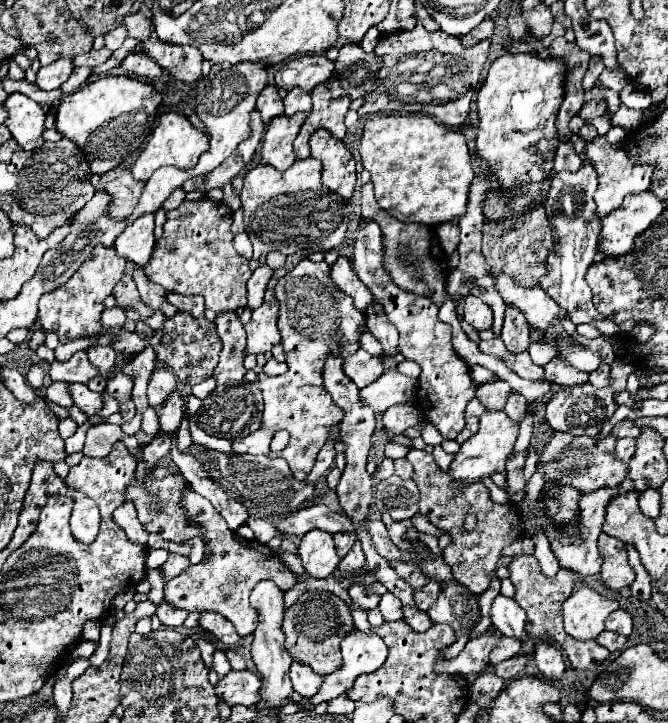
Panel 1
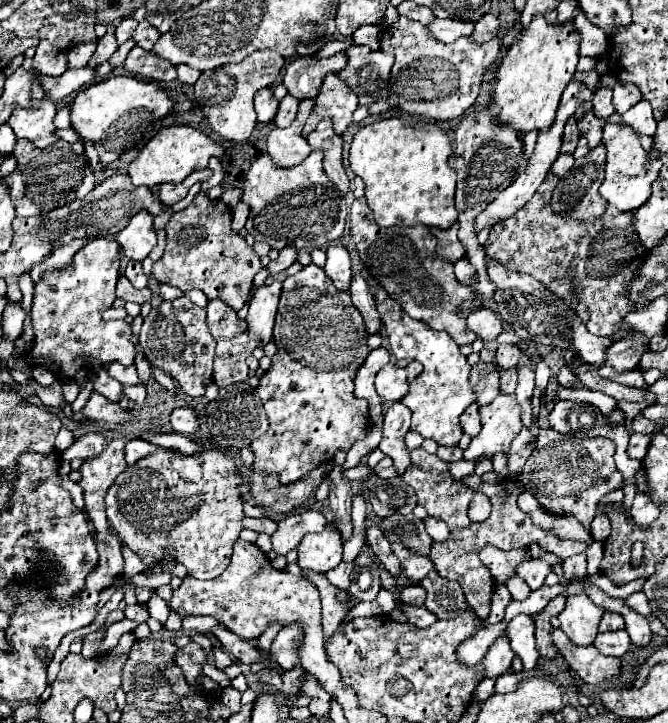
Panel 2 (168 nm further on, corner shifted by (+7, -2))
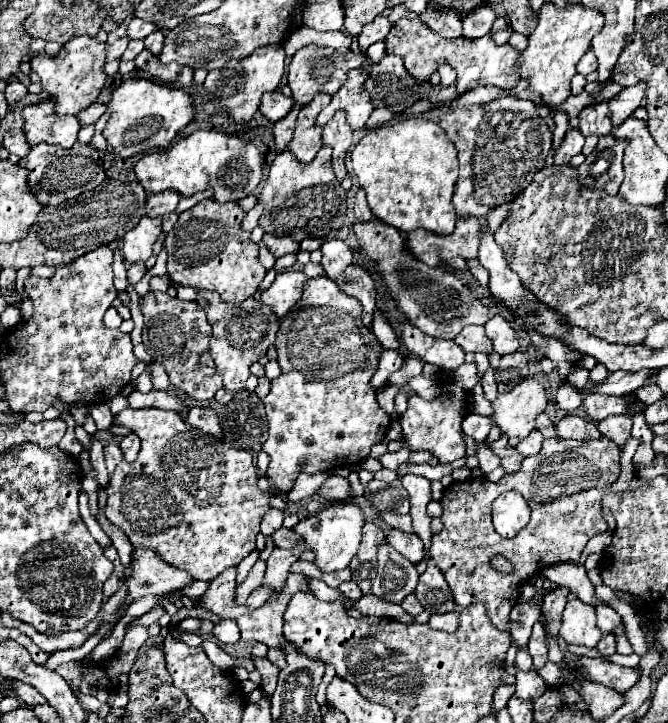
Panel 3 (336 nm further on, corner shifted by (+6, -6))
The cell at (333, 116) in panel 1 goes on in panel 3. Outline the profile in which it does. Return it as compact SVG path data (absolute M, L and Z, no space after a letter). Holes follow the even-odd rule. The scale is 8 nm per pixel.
M350 70L348 78L346 78L346 84L342 84L342 88L332 96L330 104L318 114L316 124L322 128L338 110L344 110L346 112L346 122L350 124L352 130L364 128L368 116L374 110L368 92L362 86L366 78L368 76L366 76L364 70Z

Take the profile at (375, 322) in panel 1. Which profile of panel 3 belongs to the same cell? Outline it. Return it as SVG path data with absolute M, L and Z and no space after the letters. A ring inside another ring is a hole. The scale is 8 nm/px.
M352 264L350 268L346 268L342 272L342 276L336 280L336 284L348 296L354 296L360 300L360 304L364 308L362 320L366 326L370 326L372 318L374 318L374 310L376 310L376 288L374 288L370 274L364 268Z

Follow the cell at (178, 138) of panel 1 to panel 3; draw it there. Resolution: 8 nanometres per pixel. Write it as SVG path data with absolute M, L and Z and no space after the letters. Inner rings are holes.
M194 132L164 152L150 152L134 166L138 182L148 194L176 190L180 196L192 196L200 190L214 188L214 200L240 200L262 180L262 156L250 142L224 132Z

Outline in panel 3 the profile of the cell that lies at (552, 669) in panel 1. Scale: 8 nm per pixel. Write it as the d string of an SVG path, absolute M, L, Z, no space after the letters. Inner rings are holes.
M554 588L550 590L546 596L544 596L544 602L542 602L542 612L544 612L544 628L546 628L546 634L548 636L558 636L558 630L560 630L560 622L562 622L562 610L566 606L566 596L568 596L568 588Z

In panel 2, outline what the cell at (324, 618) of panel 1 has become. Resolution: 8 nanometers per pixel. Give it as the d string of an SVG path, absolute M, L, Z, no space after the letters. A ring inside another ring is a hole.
M285 626L275 636L269 654L281 670L289 670L293 666L299 666L297 640L301 640L301 628L297 628L297 626Z

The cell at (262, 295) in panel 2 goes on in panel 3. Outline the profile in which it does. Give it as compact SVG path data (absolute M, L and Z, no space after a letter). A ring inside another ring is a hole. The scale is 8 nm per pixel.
M300 270L282 272L282 274L276 276L274 284L266 292L262 292L260 300L266 306L274 308L274 314L278 318L282 318L298 302L300 294L302 294L302 286L304 286L306 280L308 278Z

